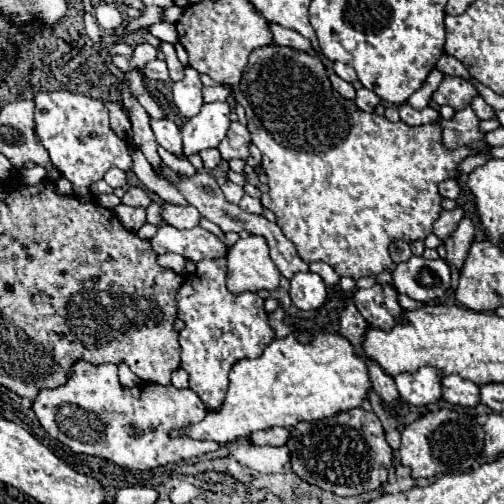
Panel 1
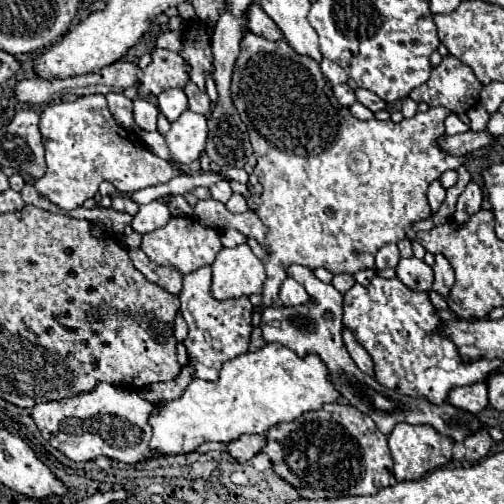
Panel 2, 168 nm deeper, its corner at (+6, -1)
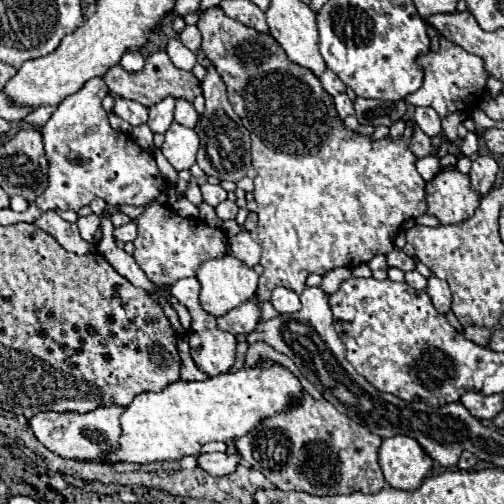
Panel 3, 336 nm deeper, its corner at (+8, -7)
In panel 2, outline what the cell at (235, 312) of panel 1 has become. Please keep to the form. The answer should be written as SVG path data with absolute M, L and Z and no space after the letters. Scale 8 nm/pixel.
M206 265L184 277L184 287L178 297L180 297L180 313L188 323L188 337L184 339L184 347L188 351L190 367L194 369L192 379L218 381L222 363L248 351L254 305L250 303L248 297L218 301L210 293L210 285L212 285L212 267Z

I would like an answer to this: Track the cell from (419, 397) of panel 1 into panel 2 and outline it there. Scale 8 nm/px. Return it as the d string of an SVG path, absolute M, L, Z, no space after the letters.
M374 277L368 287L356 283L344 295L344 327L350 329L370 353L376 367L376 381L408 397L426 397L434 401L434 405L442 405L452 387L486 381L502 365L502 361L496 359L480 359L464 365L454 343L434 335L438 325L440 317L428 293L410 291L398 279Z

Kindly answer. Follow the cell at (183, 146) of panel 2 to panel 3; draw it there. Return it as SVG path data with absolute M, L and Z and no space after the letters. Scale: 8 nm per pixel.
M172 123L170 129L164 135L162 153L168 159L168 163L176 169L190 169L196 163L196 151L198 151L198 135L194 129L182 127L178 123Z

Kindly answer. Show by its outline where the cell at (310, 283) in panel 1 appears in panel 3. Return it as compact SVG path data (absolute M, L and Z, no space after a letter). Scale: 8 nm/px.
M276 287L272 291L272 299L270 303L274 305L274 309L282 315L286 313L296 313L300 309L300 297L292 291L292 289L286 289L286 287Z

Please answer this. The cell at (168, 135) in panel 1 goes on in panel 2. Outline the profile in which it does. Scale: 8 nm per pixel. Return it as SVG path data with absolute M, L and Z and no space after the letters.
M142 99L134 101L134 121L144 129L144 131L156 131L156 119L158 119L158 109Z

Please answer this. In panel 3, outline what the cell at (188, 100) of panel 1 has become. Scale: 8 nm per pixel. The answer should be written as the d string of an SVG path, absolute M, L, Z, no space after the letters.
M168 97L160 103L156 103L156 107L150 107L150 115L148 115L148 121L146 125L152 129L152 133L166 133L170 123L174 121L174 99Z

